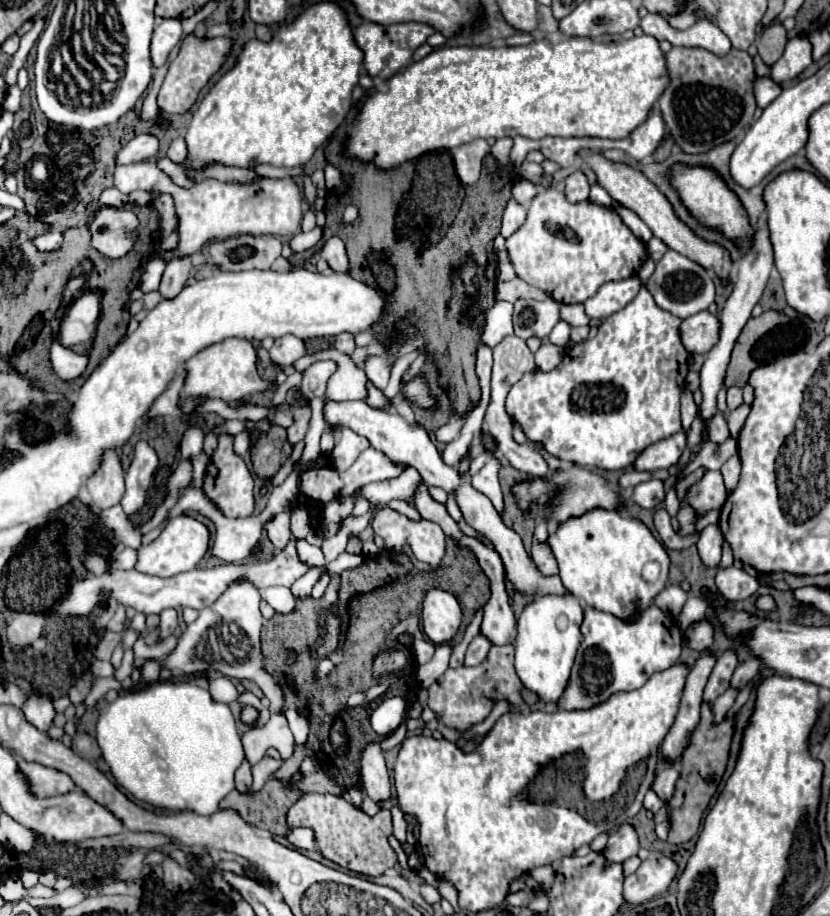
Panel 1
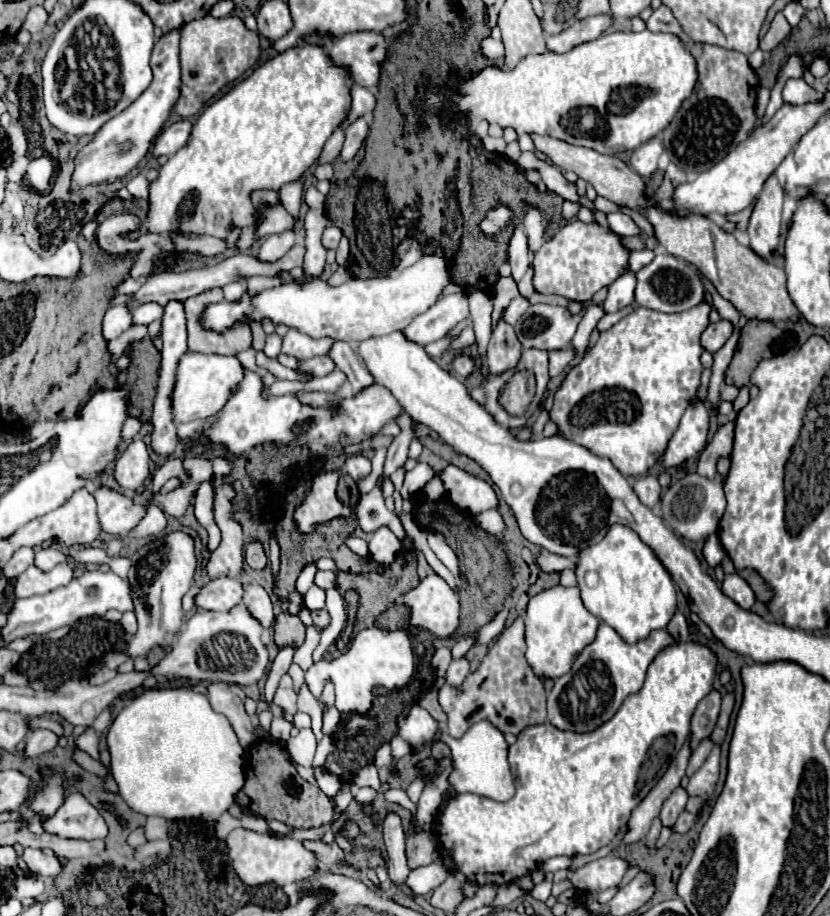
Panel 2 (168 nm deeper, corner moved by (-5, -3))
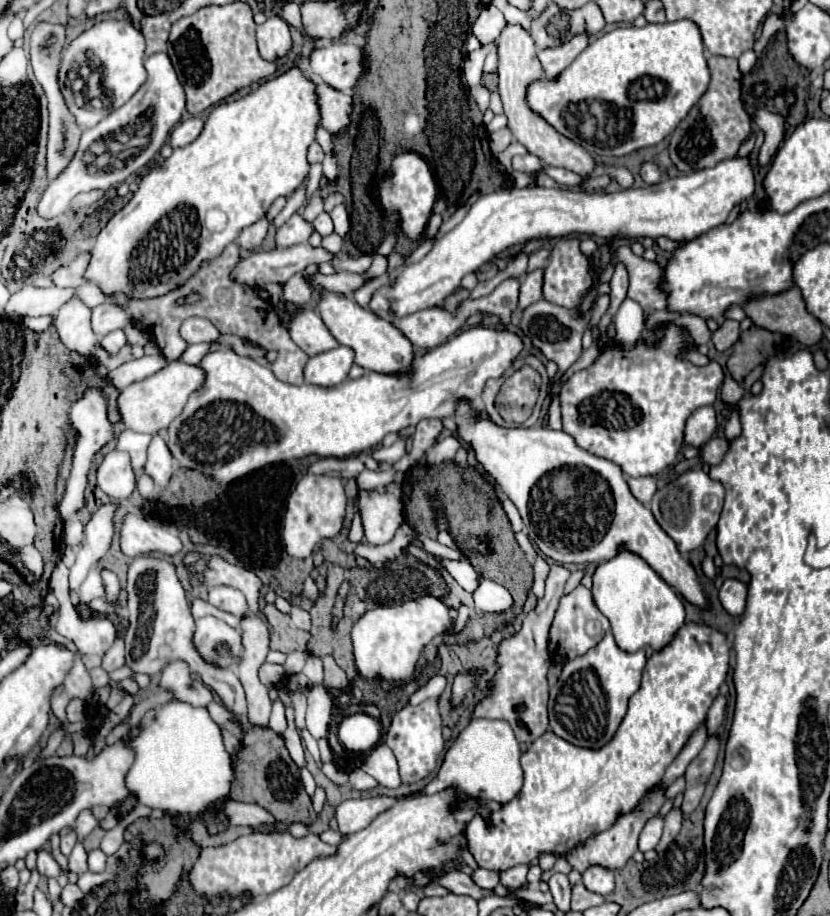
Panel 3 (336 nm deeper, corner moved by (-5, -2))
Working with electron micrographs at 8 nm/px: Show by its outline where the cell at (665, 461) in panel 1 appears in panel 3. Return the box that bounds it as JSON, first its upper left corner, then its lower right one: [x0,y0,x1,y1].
[686,406,716,448]

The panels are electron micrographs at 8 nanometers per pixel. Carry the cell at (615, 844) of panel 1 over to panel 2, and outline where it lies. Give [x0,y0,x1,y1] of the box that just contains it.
[570,855,628,891]

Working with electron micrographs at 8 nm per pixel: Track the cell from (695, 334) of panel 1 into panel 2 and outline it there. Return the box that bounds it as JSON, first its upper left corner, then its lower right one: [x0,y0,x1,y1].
[700,319,732,353]

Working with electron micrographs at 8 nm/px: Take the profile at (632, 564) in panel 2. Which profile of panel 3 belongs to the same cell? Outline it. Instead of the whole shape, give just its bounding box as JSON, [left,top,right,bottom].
[592,552,684,652]

